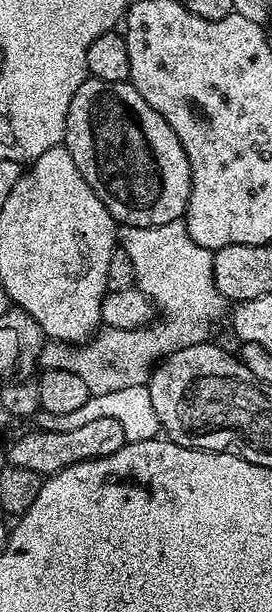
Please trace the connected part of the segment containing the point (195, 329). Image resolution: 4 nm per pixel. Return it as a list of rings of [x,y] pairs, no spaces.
[[[185,219],[173,220],[172,222],[166,222],[163,226],[156,227],[128,227],[126,225],[119,225],[115,231],[115,239],[117,245],[125,250],[125,253],[128,254],[128,258],[132,261],[135,287],[140,289],[142,293],[149,297],[155,309],[160,308],[164,312],[164,321],[157,322],[156,320],[144,328],[133,328],[132,330],[116,330],[115,328],[103,327],[102,329],[99,329],[98,332],[96,332],[87,342],[77,345],[64,344],[58,341],[47,341],[43,345],[40,358],[38,359],[39,367],[43,371],[48,369],[60,369],[68,370],[69,373],[76,374],[78,378],[83,379],[91,396],[113,393],[133,386],[147,385],[155,368],[157,368],[158,364],[161,363],[162,360],[166,359],[167,356],[170,356],[174,352],[178,352],[180,349],[186,349],[188,346],[205,343],[211,337],[209,335],[212,332],[212,328],[223,318],[225,312],[227,315],[230,308],[230,302],[226,296],[220,294],[220,290],[216,286],[214,274],[214,252],[211,249],[200,246],[198,243],[192,242],[191,235],[187,232]]]

